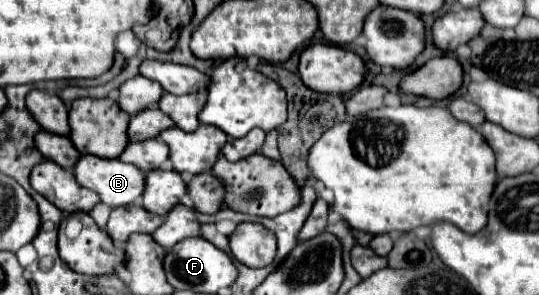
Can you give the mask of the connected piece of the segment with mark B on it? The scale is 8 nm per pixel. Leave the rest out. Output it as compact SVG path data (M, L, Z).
M82 155L72 173L82 187L96 191L110 207L136 203L144 193L144 173L120 159Z

